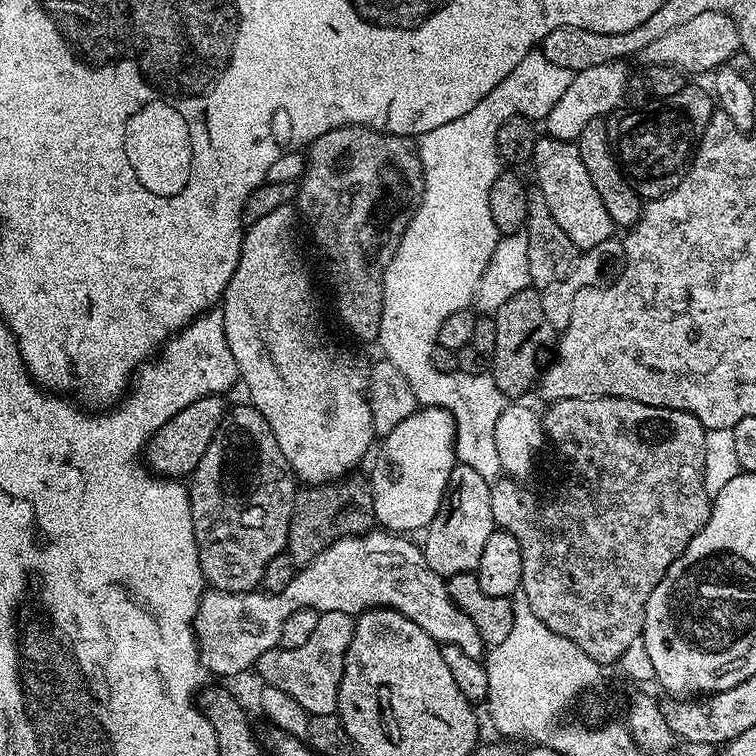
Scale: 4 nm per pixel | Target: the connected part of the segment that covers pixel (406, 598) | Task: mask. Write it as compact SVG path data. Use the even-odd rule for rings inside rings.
M373 530L363 536L347 536L335 540L322 554L318 554L297 571L294 578L282 590L266 592L218 592L205 591L200 597L200 605L196 611L194 627L196 629L196 645L200 647L200 660L209 673L216 676L236 676L239 672L255 669L258 658L266 654L266 650L277 647L280 643L282 626L294 610L312 608L316 612L345 612L355 617L370 608L393 608L398 614L406 614L410 622L418 622L430 638L443 646L458 646L469 658L483 661L486 649L482 642L482 634L478 634L478 626L470 622L467 614L462 614L458 606L450 598L445 577L439 576L424 557L423 547L419 543L411 544L411 539L387 530Z

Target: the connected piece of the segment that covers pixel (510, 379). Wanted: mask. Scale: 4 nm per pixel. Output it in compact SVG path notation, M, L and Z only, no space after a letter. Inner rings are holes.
M535 287L518 290L512 298L507 298L500 309L494 313L496 322L496 341L494 342L494 358L490 369L491 379L502 390L506 398L524 398L528 391L537 387L545 368L553 359L558 343L558 330L550 326L546 313L542 310L541 293Z

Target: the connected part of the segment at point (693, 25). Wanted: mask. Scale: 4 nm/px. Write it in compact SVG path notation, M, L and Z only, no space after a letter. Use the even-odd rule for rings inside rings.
M707 12L690 18L690 22L682 22L670 34L662 34L662 38L654 38L650 46L641 50L639 59L645 65L667 64L670 68L678 68L685 74L691 72L711 73L713 70L727 65L735 52L741 51L740 35L734 22L721 12Z

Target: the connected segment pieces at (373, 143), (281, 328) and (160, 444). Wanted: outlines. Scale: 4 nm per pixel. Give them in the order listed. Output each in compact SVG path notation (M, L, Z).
M349 124L347 128L335 128L318 139L313 140L306 152L304 175L298 184L298 191L294 197L295 207L299 215L308 223L312 231L312 240L320 247L324 260L328 263L328 272L333 276L332 296L336 299L336 312L340 320L360 340L375 341L380 334L380 319L382 318L382 302L384 301L384 271L388 269L388 263L396 253L396 247L400 244L400 236L410 219L410 213L415 209L420 195L424 193L424 171L420 161L420 153L417 145L409 137L395 136L389 132L376 132L373 128L365 128L358 124Z
M283 204L266 218L247 225L238 266L222 297L222 311L226 342L234 362L238 362L240 380L248 387L247 399L270 422L270 430L274 430L274 438L278 438L278 446L282 446L282 454L286 454L297 481L311 486L330 484L355 473L364 455L373 451L377 435L368 401L369 369L354 353L339 348L324 333L312 297L312 280L296 245L296 220L298 224L297 209Z
M223 395L198 398L198 402L190 402L186 410L178 410L148 440L142 450L142 460L155 475L165 478L188 478L192 471L202 462L202 454L206 454L206 446L210 446L210 438L218 430L220 420L226 411Z

